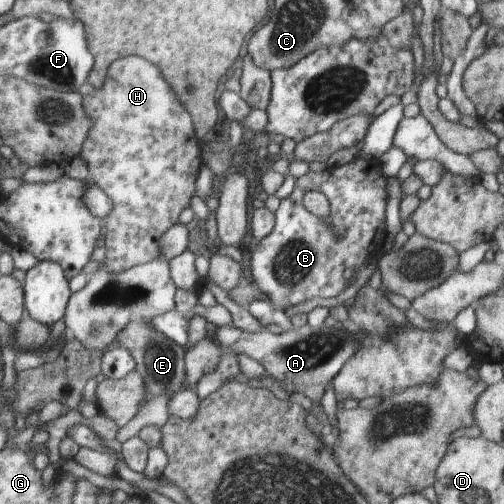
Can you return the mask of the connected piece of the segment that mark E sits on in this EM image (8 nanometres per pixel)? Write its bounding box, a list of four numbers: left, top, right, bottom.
[118,321,184,402]

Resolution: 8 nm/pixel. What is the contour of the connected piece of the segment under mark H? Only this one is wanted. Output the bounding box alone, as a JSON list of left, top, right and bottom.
[79,56,203,273]

